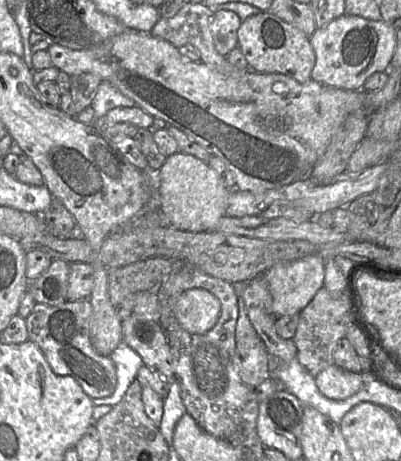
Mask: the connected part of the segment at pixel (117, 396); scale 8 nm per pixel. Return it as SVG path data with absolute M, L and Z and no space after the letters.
M123 342L114 350L110 357L116 368L117 387L109 397L93 399L95 406L115 406L118 404L130 384L136 380L138 370L145 365L140 355Z

